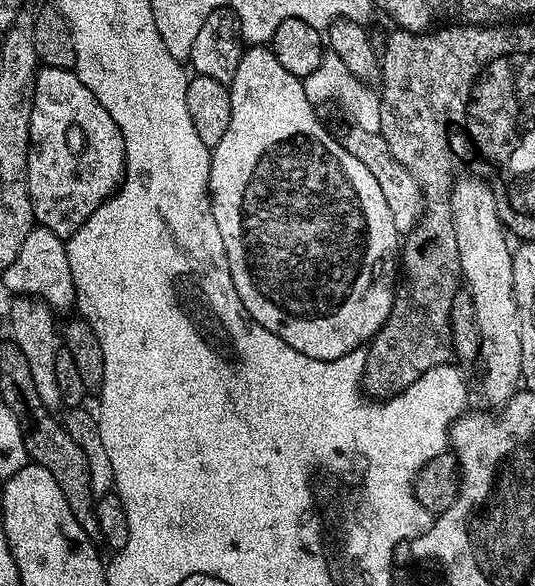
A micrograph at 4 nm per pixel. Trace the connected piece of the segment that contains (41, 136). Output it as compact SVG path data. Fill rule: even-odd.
M39 67L34 83L34 101L30 115L30 149L26 185L32 198L35 221L52 234L68 238L92 218L96 209L118 191L126 175L126 151L120 126L112 122L112 114L80 82L78 73L69 68Z

